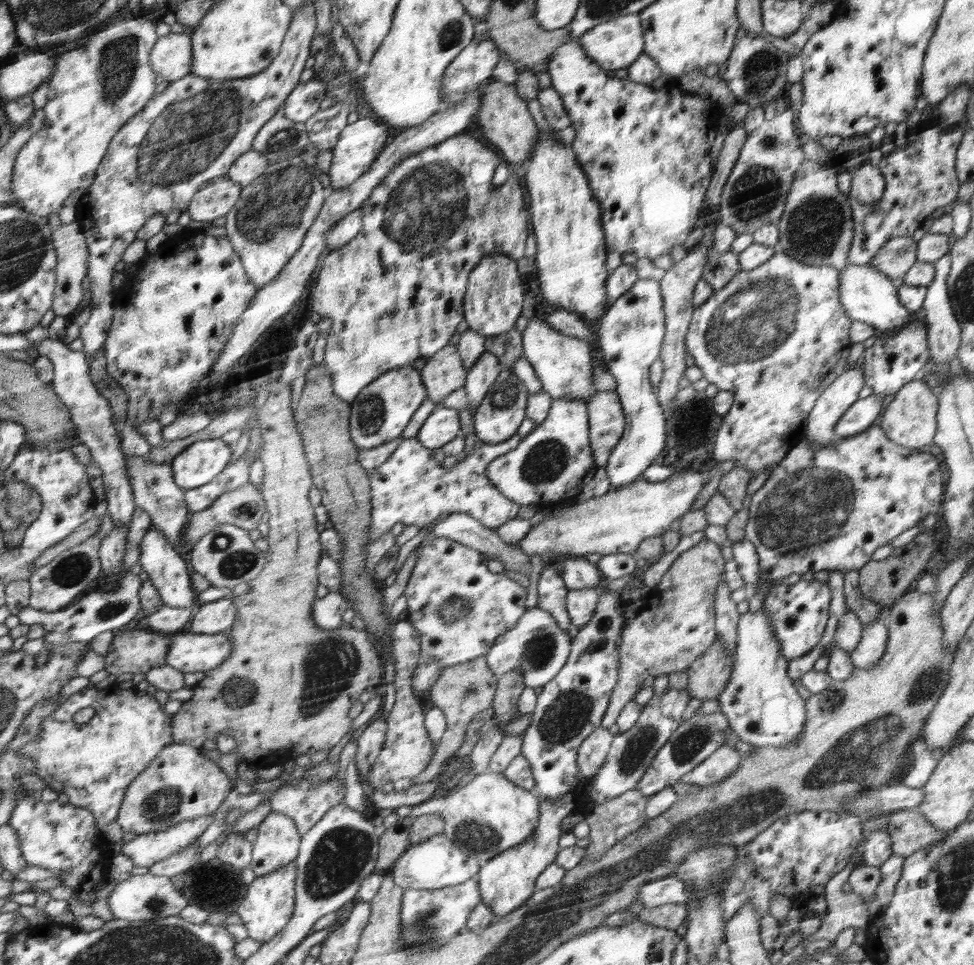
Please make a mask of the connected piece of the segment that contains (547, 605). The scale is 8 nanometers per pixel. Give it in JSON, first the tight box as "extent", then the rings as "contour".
{"extent":[536,564,571,629],"contour":[[[555,564],[547,566],[540,574],[536,588],[539,595],[537,606],[553,614],[554,619],[558,621],[558,627],[568,629],[571,625],[566,605],[568,588]]]}

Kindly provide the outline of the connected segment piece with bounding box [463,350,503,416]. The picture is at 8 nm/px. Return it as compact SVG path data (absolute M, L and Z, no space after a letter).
M485 350L484 354L476 360L476 364L468 370L468 378L463 389L468 396L468 404L470 404L468 410L472 416L502 371L503 364L500 364L498 358L488 350Z

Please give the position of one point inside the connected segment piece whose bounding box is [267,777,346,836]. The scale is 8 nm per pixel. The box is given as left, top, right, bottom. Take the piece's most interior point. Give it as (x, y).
(306, 807)

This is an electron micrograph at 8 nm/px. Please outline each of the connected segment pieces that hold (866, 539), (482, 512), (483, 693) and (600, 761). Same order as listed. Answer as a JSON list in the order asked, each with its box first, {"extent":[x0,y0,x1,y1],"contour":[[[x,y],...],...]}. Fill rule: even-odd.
[{"extent":[745,424,944,582],"contour":[[[878,424],[870,426],[868,430],[861,434],[846,437],[839,444],[830,442],[826,447],[822,446],[819,450],[813,450],[808,439],[801,440],[781,460],[781,463],[772,470],[764,485],[751,496],[751,503],[748,508],[749,523],[745,528],[745,539],[757,548],[757,556],[760,559],[759,566],[761,566],[759,576],[764,582],[786,578],[791,574],[803,575],[808,571],[812,571],[812,573],[823,570],[828,572],[840,571],[845,575],[850,570],[859,570],[865,567],[866,562],[871,562],[872,554],[880,546],[890,545],[890,542],[896,536],[900,536],[904,530],[911,529],[912,526],[919,524],[924,516],[934,514],[942,504],[942,494],[944,494],[942,472],[940,472],[940,464],[938,464],[938,460],[934,458],[934,455],[928,453],[928,449],[918,450],[896,444],[886,436],[886,432]]]},{"extent":[370,434,522,540],"contour":[[[516,434],[505,442],[484,443],[463,461],[451,468],[444,468],[434,458],[434,449],[426,448],[416,437],[405,438],[388,460],[371,472],[373,523],[370,536],[377,540],[386,532],[391,532],[392,528],[398,528],[398,524],[424,528],[442,514],[454,512],[470,513],[470,516],[478,519],[483,526],[495,530],[508,520],[516,518],[521,504],[504,497],[500,490],[490,483],[486,466],[499,456],[513,451],[521,440],[522,437]]]},{"extent":[411,655,500,784],"contour":[[[482,655],[477,659],[447,669],[441,679],[433,684],[429,690],[431,700],[434,706],[443,710],[447,720],[447,728],[434,752],[432,762],[419,776],[412,779],[411,784],[422,784],[423,782],[442,778],[442,772],[449,759],[458,755],[459,751],[464,751],[466,745],[463,737],[469,724],[473,722],[478,714],[493,706],[499,682],[500,678],[491,672],[488,666],[486,655]]]},{"extent":[577,727,612,778],"contour":[[[606,727],[597,728],[594,736],[586,740],[582,745],[582,756],[578,756],[577,764],[582,764],[582,776],[592,778],[606,763],[612,747],[612,734],[606,730]]]}]

